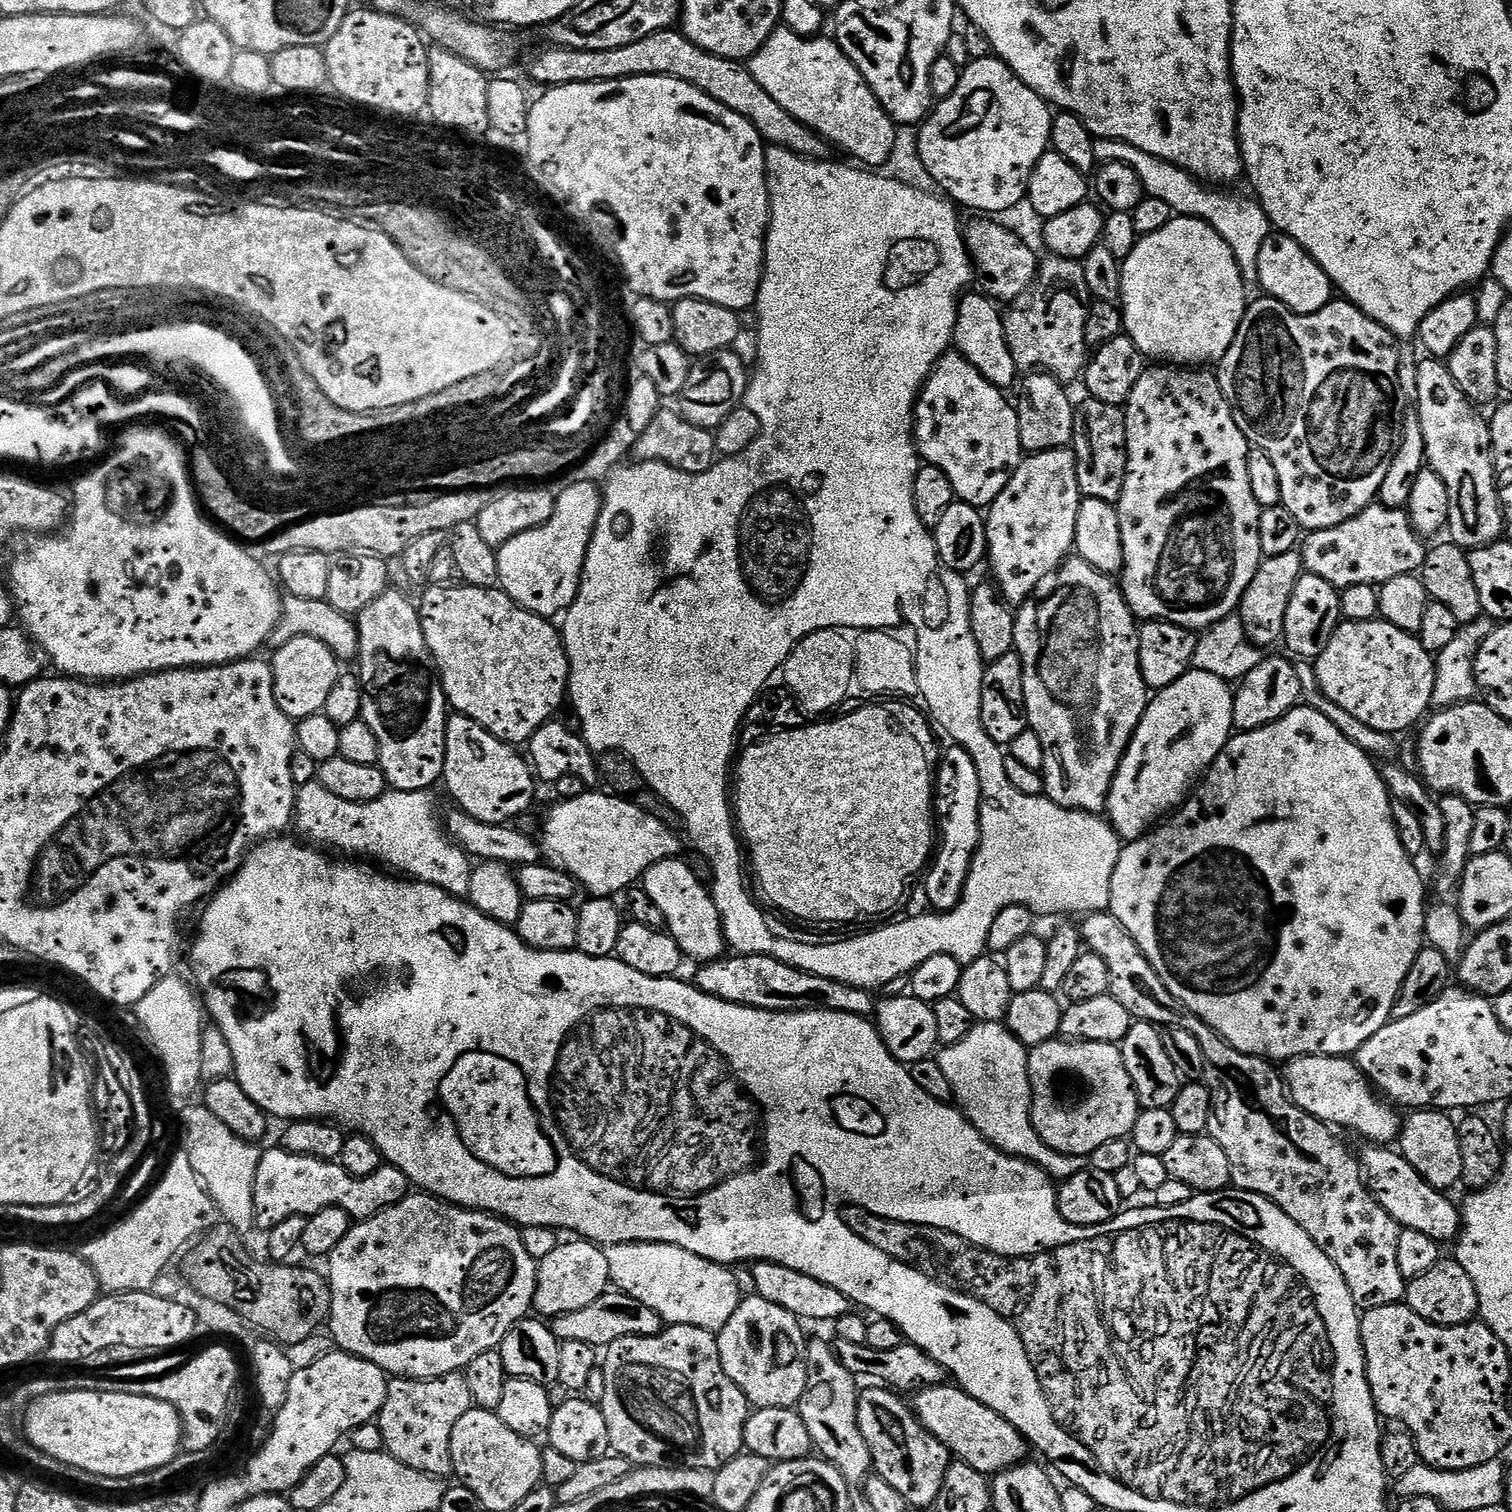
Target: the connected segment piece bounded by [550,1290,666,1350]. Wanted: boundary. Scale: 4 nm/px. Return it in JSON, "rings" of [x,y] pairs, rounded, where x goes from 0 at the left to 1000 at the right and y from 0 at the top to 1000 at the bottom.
{"rings":[[[403,853],[390,865],[378,868],[376,870],[367,871],[364,878],[368,886],[371,888],[388,888],[395,893],[399,893],[415,884],[435,884],[439,880],[440,874],[435,869],[435,866],[422,861],[422,858],[417,858],[409,853]]]}

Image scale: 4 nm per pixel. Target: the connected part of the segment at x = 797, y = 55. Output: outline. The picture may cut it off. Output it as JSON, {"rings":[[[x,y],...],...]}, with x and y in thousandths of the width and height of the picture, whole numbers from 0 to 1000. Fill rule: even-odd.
{"rings":[[[517,17],[505,28],[504,33],[501,33],[501,36],[494,40],[493,44],[501,54],[501,57],[504,57],[504,60],[507,60],[507,62],[509,62],[509,65],[512,65],[515,70],[517,70],[517,73],[528,78],[528,81],[534,85],[538,85],[548,96],[553,97],[554,95],[557,100],[562,101],[566,105],[564,106],[577,112],[581,112],[581,108],[586,108],[593,98],[593,83],[590,81],[586,73],[577,62],[577,58],[571,54],[565,41],[562,41],[560,36],[556,32],[555,28],[550,25],[545,26],[534,26],[524,21],[521,18]]]}

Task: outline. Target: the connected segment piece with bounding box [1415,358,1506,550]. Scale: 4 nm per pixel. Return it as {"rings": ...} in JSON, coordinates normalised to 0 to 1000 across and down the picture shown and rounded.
{"rings":[[[952,237],[940,237],[938,242],[938,263],[936,267],[940,276],[940,287],[942,288],[942,300],[944,309],[952,314],[956,319],[956,324],[959,324],[959,343],[957,351],[960,352],[960,359],[965,362],[973,364],[983,362],[991,358],[996,347],[995,337],[992,333],[992,323],[989,317],[989,305],[987,298],[987,284],[985,278],[976,272],[974,266],[964,255],[960,249],[958,241]]]}

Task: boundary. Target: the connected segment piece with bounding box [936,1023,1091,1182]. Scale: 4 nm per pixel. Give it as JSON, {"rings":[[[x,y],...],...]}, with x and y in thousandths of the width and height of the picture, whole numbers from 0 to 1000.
{"rings":[[[663,677],[647,678],[636,688],[630,691],[624,692],[619,698],[623,708],[628,714],[630,726],[633,732],[646,747],[659,759],[669,765],[673,765],[687,771],[698,782],[703,782],[710,776],[722,772],[722,765],[705,764],[698,761],[687,750],[683,743],[683,716],[681,714],[681,700],[679,691],[674,687]]]}

